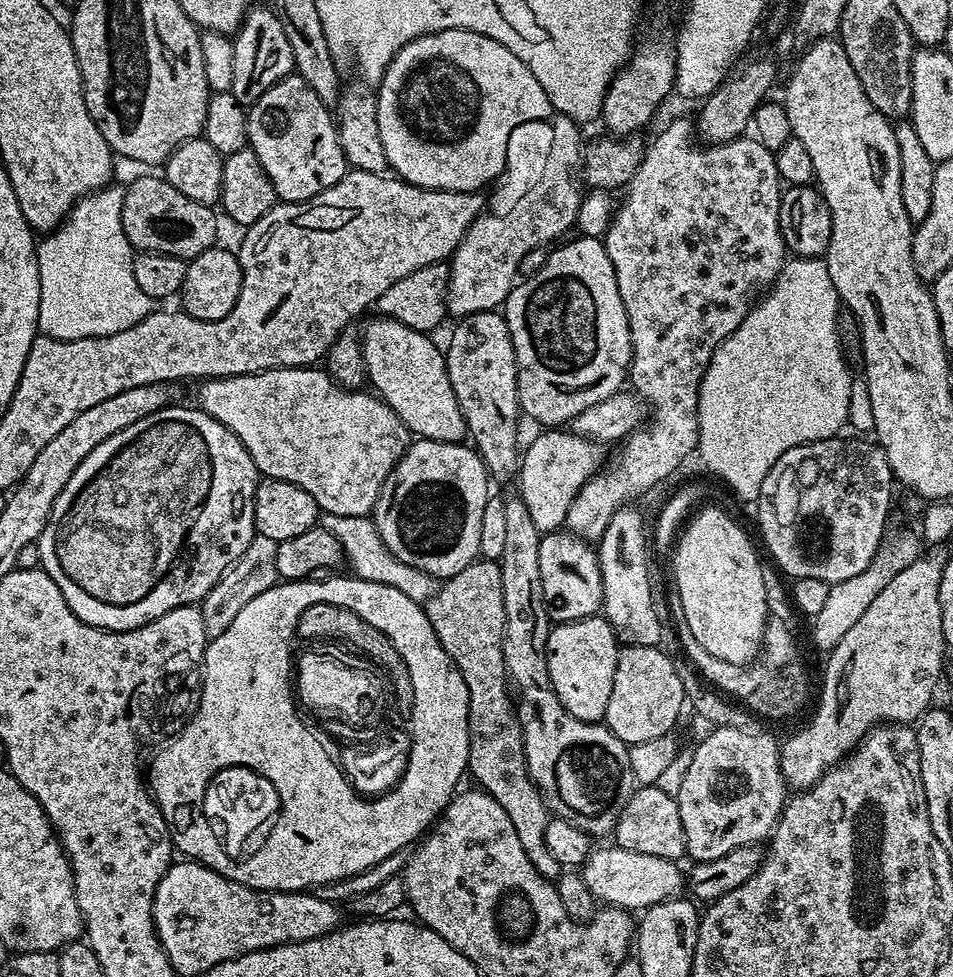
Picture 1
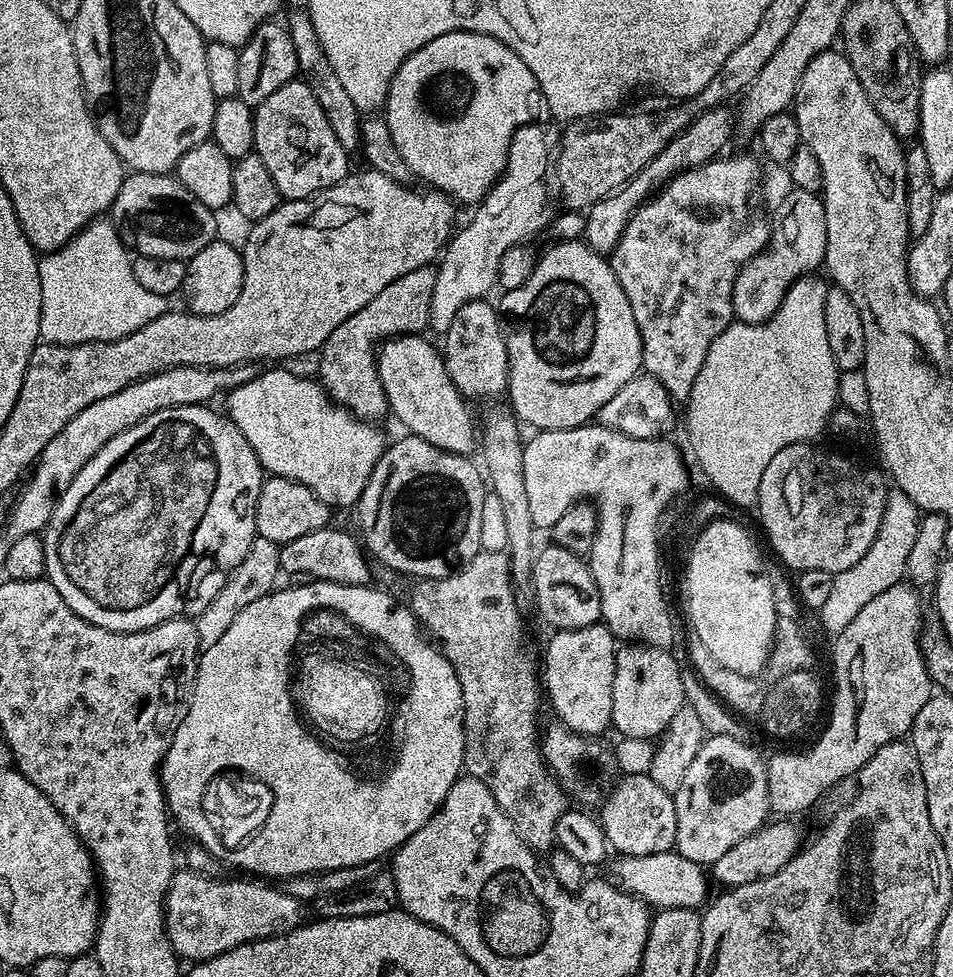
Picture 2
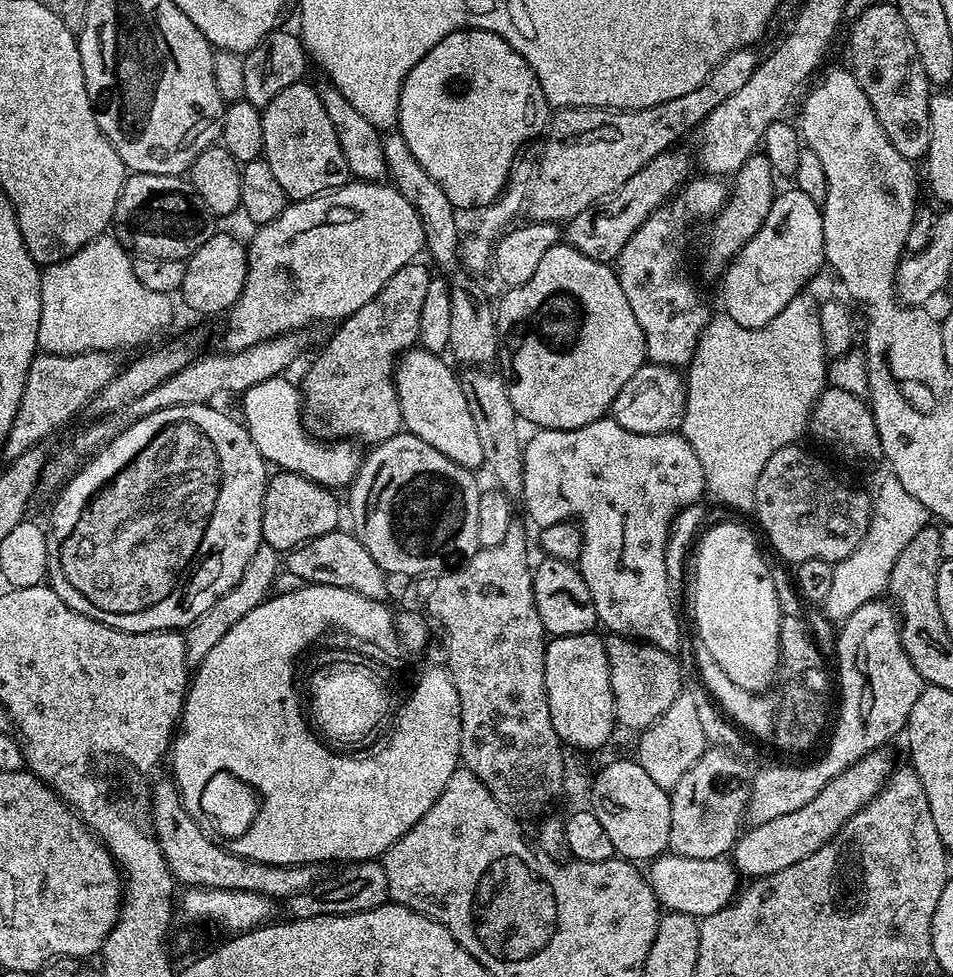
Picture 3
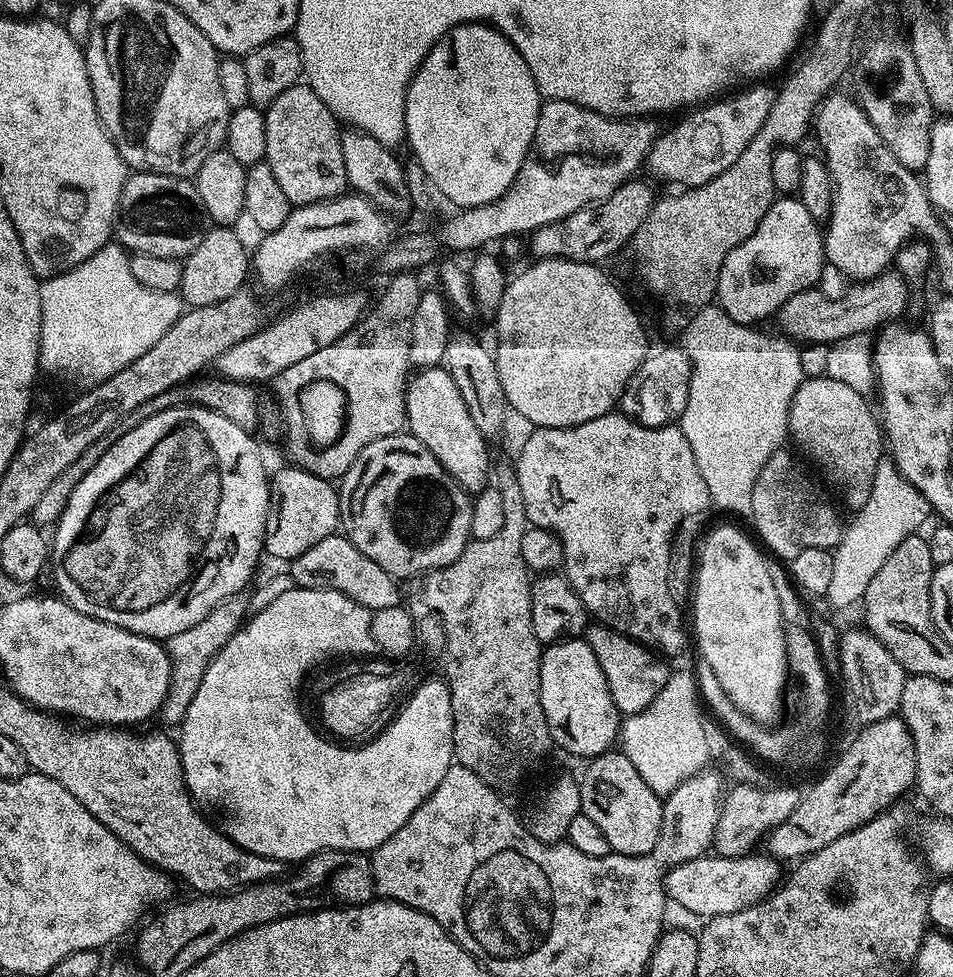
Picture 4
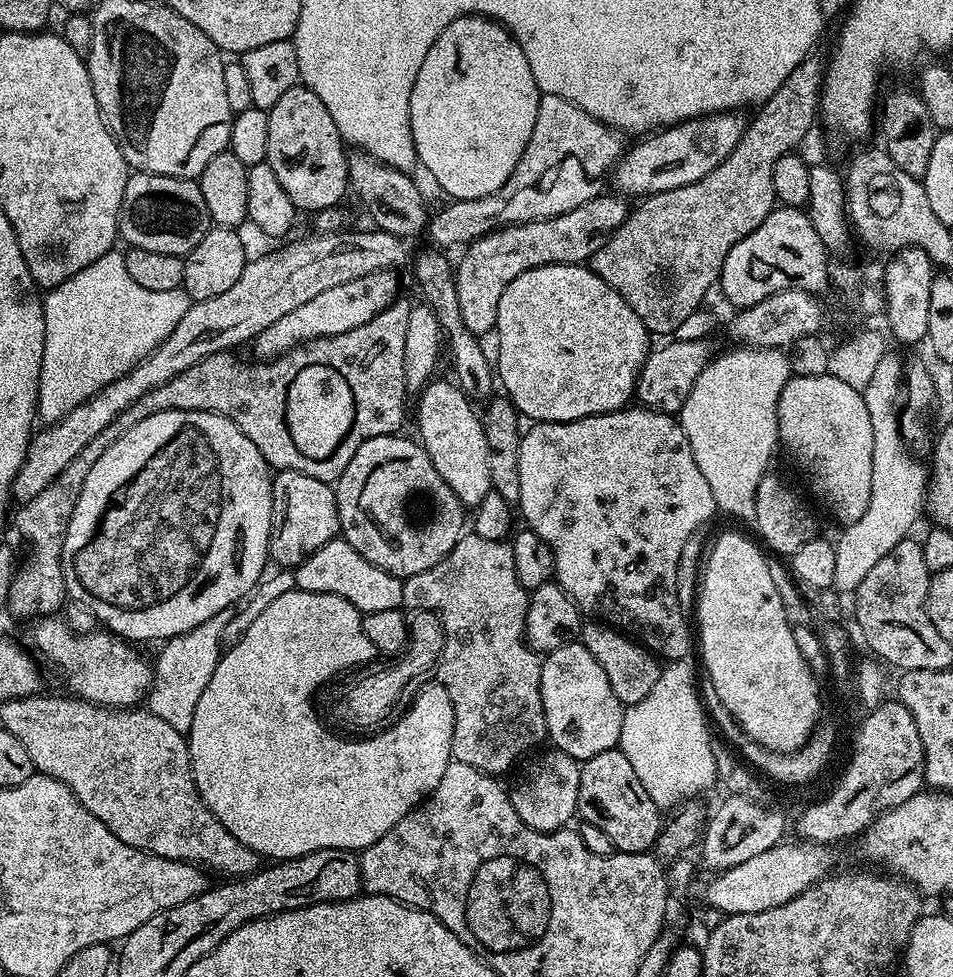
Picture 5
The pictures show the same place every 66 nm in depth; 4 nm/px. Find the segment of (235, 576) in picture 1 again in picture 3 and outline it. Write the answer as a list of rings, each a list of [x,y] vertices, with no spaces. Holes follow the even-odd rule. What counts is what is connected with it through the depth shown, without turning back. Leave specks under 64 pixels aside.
[[[261,543],[260,548],[254,550],[254,558],[246,562],[246,570],[242,570],[242,578],[238,578],[238,582],[234,582],[234,586],[230,586],[230,590],[226,590],[226,594],[222,594],[222,598],[218,598],[218,602],[214,602],[210,610],[206,610],[206,614],[198,614],[196,621],[186,630],[184,645],[189,665],[198,666],[202,661],[207,660],[210,650],[214,650],[214,645],[225,636],[230,626],[242,622],[242,618],[246,618],[248,612],[256,611],[259,604],[269,599],[273,591],[272,583],[275,582],[279,572],[282,572],[281,553],[274,551],[270,545]]]

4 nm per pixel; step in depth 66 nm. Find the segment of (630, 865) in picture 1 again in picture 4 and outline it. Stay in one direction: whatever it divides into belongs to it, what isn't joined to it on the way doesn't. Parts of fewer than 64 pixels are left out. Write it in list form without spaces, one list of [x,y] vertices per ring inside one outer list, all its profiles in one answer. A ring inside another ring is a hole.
[[[705,854],[676,864],[668,869],[664,877],[667,899],[696,916],[711,918],[722,914],[734,914],[743,908],[754,906],[776,891],[782,880],[781,865],[767,854],[745,854],[743,856],[721,856]]]

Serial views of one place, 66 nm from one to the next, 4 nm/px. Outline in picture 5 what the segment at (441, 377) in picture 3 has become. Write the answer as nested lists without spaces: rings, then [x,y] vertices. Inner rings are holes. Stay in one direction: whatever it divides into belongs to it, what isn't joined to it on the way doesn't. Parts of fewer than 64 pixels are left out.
[[[439,378],[425,384],[418,393],[416,424],[420,427],[419,443],[423,444],[434,470],[442,474],[442,482],[466,506],[475,506],[492,491],[490,482],[490,454],[486,446],[484,421],[475,412],[473,401],[455,383],[447,384]]]

